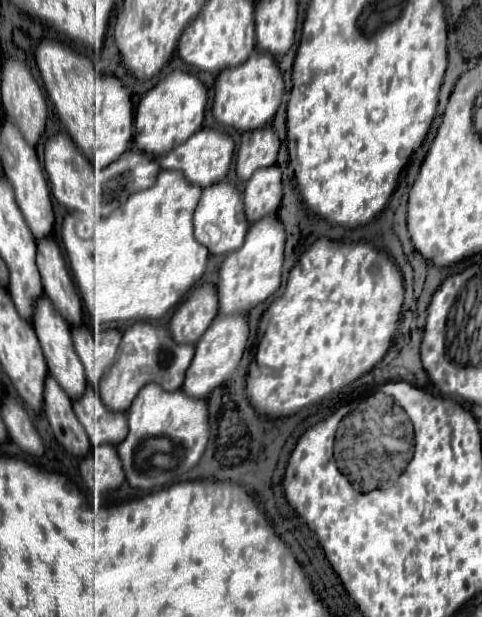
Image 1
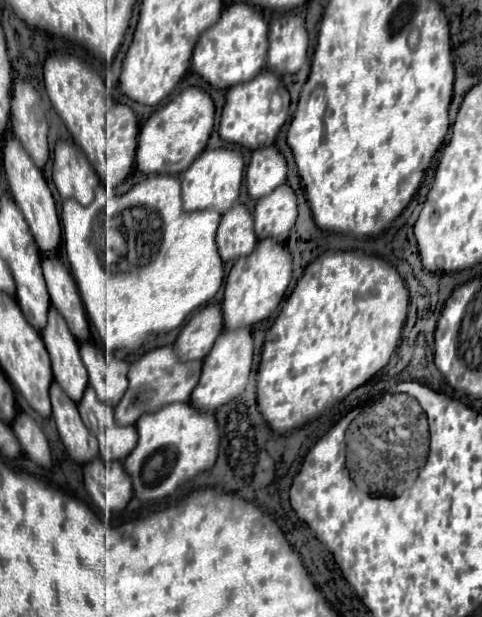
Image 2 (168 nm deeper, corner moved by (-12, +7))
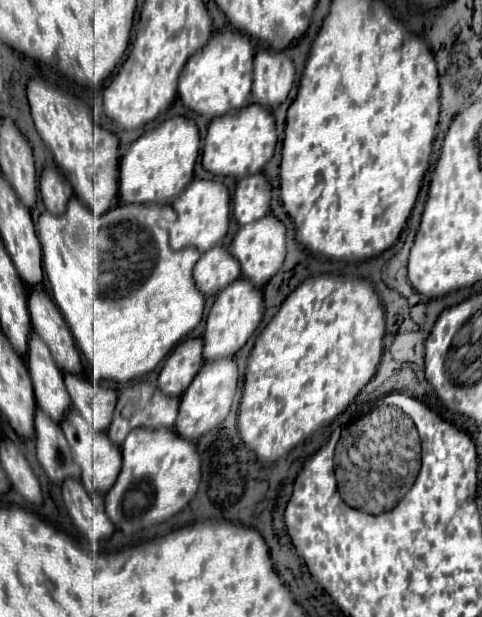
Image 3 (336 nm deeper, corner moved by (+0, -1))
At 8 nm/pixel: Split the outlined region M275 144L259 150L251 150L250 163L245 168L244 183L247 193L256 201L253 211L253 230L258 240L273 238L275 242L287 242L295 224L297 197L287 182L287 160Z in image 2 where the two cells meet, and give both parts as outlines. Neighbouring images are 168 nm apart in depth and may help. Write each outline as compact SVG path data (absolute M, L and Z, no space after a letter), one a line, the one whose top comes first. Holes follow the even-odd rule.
M275 144L251 150L252 158L245 168L244 183L247 193L255 201L287 182L287 160L280 151Z
M282 183L255 205L253 230L258 240L273 238L275 242L287 242L298 215L297 197L290 184Z

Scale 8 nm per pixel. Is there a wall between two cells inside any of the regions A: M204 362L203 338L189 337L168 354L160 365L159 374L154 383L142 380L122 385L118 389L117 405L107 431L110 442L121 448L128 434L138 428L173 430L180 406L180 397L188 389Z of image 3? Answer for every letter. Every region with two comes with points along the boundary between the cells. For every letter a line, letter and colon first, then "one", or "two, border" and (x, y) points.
A: two, border (154, 383), (163, 394), (179, 397)

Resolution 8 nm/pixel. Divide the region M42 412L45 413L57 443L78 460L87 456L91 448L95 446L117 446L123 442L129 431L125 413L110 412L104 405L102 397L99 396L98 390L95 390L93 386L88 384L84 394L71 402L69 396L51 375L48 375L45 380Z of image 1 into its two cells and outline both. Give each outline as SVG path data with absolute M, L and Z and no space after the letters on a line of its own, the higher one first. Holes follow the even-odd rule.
M48 375L44 385L43 413L57 443L81 460L91 450L88 435L76 418L69 396L60 388L54 377Z
M88 384L84 394L72 402L72 407L92 448L117 446L128 435L129 426L125 413L110 412L93 386Z

